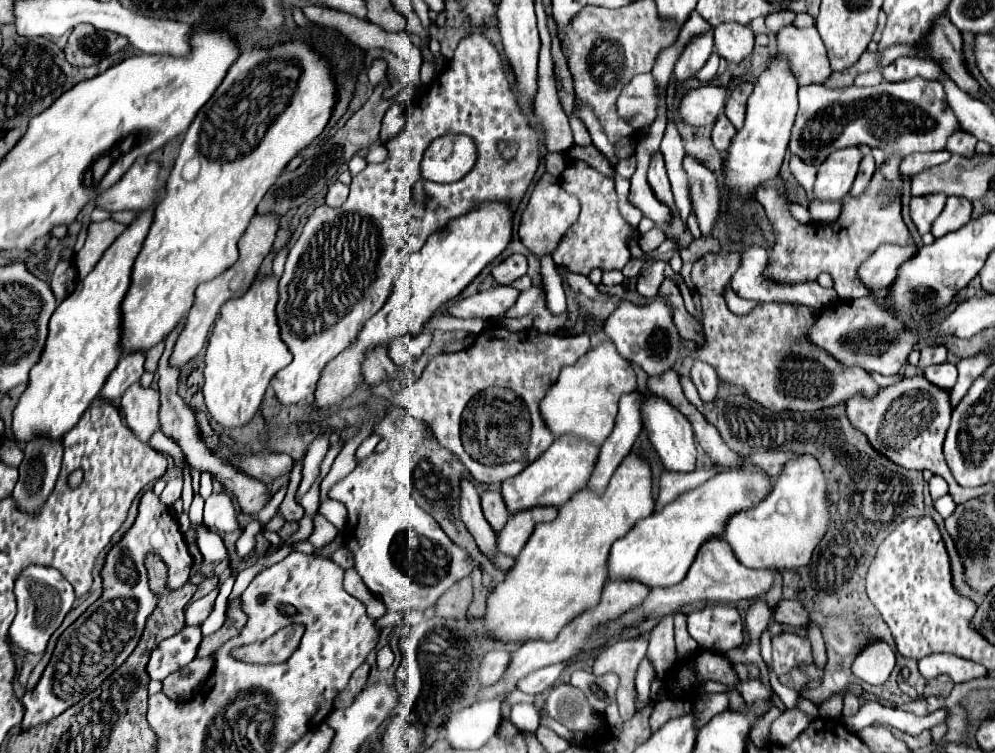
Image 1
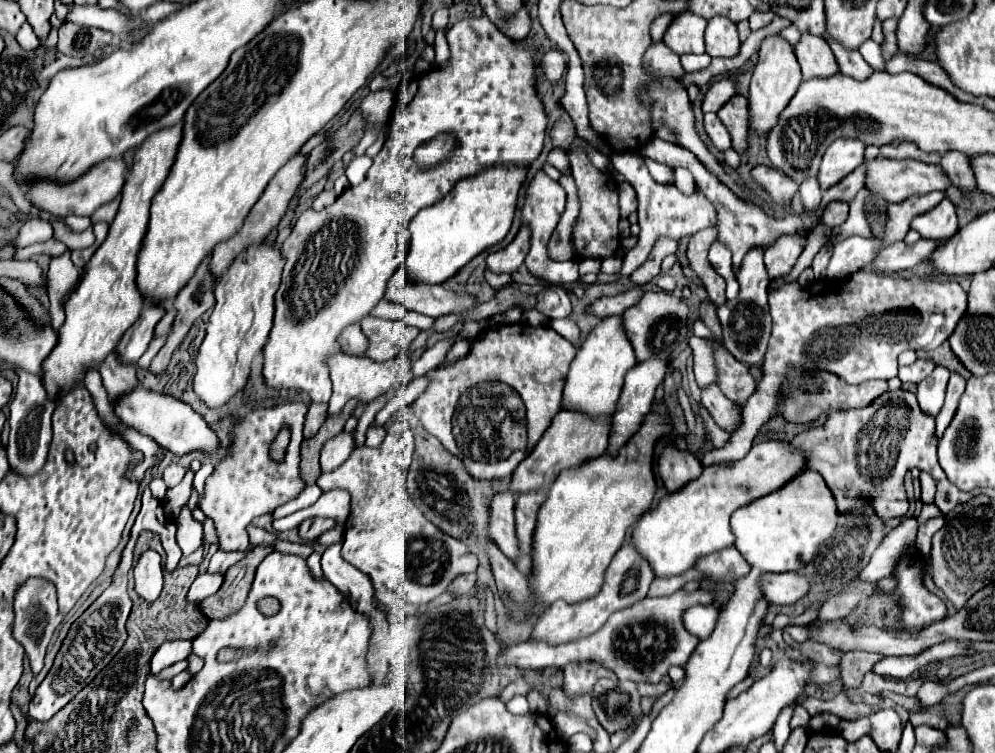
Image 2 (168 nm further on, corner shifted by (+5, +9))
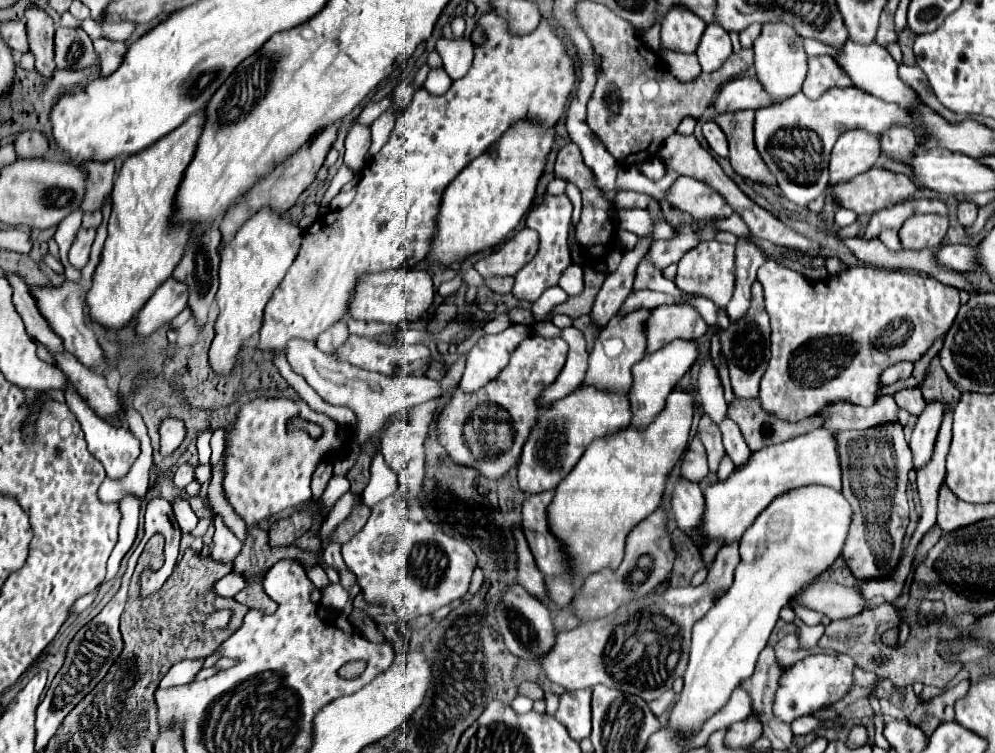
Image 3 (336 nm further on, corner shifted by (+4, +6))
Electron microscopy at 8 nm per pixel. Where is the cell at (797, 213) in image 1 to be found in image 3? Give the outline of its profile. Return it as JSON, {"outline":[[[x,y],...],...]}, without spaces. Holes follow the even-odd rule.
{"outline":[[[767,261],[765,265],[759,267],[757,273],[757,281],[763,285],[765,289],[765,307],[771,319],[771,361],[769,367],[761,379],[761,391],[759,391],[759,401],[761,407],[775,415],[781,421],[789,421],[789,423],[797,423],[809,415],[817,415],[827,403],[831,401],[839,401],[839,399],[847,399],[855,405],[863,405],[869,407],[871,403],[875,403],[877,393],[885,387],[881,383],[881,373],[885,371],[885,367],[897,363],[897,361],[917,361],[921,359],[927,349],[931,347],[931,343],[939,337],[945,337],[957,311],[959,311],[959,289],[951,287],[951,285],[943,285],[937,279],[931,279],[929,275],[919,275],[915,271],[889,271],[889,269],[879,269],[879,267],[869,267],[869,265],[861,265],[861,267],[849,267],[847,271],[843,271],[837,277],[827,277],[827,279],[811,279],[807,281],[801,273],[783,267],[777,261]]]}

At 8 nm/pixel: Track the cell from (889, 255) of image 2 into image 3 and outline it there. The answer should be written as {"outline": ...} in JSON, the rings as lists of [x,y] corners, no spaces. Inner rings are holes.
{"outline":[[[945,245],[935,253],[937,263],[955,271],[977,271],[975,249],[967,245]]]}

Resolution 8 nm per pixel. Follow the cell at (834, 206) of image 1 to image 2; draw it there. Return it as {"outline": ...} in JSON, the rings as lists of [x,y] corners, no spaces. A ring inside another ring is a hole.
{"outline":[[[832,202],[826,210],[824,210],[824,224],[834,228],[838,224],[842,224],[848,218],[848,204],[846,202]]]}

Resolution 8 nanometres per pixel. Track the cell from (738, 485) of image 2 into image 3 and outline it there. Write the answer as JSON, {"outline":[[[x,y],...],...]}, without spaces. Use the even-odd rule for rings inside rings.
{"outline":[[[815,429],[811,433],[789,439],[785,443],[763,447],[761,451],[751,453],[747,463],[735,467],[735,471],[725,481],[717,479],[707,483],[705,513],[699,525],[701,537],[707,539],[705,543],[715,539],[733,543],[741,539],[743,531],[777,495],[813,483],[829,485],[837,491],[841,489],[841,471],[839,471],[839,457],[835,451],[835,439],[833,439],[833,431],[827,429]]]}

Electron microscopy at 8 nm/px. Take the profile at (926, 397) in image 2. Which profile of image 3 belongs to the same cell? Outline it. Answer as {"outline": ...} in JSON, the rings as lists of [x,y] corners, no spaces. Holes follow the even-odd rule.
{"outline":[[[937,399],[929,401],[925,405],[923,413],[917,417],[917,423],[915,423],[911,439],[909,439],[913,455],[915,455],[915,469],[919,469],[931,457],[941,419],[943,419],[943,403]]]}

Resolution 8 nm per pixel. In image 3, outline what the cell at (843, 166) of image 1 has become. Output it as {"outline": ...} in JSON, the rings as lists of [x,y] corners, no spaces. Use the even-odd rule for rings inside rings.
{"outline":[[[851,129],[845,131],[833,151],[829,161],[829,185],[837,185],[853,179],[855,175],[871,169],[881,155],[879,139],[867,131]]]}

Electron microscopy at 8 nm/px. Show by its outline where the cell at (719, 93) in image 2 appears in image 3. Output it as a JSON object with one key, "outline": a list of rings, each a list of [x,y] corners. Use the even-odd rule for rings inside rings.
{"outline":[[[737,77],[727,81],[715,95],[715,113],[739,111],[739,109],[759,109],[771,105],[771,99],[763,91],[761,83],[753,77]]]}

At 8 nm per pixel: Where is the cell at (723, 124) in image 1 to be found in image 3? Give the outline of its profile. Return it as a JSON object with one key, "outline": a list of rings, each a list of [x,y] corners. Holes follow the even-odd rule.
{"outline":[[[705,121],[703,123],[703,135],[709,141],[709,145],[711,145],[711,149],[713,149],[715,155],[719,155],[719,157],[727,157],[729,155],[727,137],[723,135],[723,131],[713,121]]]}

